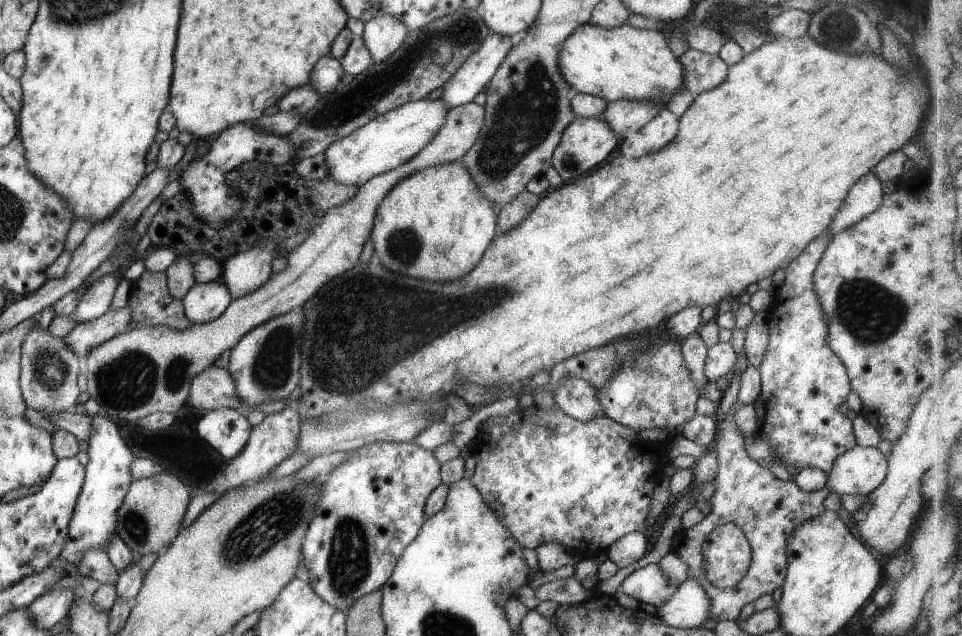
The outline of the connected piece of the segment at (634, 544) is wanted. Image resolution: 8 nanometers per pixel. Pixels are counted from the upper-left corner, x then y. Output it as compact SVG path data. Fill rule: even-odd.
M633 531L614 540L605 549L608 559L611 559L618 568L629 566L647 553L647 540L642 531Z

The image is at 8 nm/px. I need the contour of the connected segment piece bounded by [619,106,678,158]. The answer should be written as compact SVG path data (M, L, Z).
M665 106L649 122L632 133L627 133L619 144L619 152L625 158L637 158L651 154L665 146L677 134L677 116Z

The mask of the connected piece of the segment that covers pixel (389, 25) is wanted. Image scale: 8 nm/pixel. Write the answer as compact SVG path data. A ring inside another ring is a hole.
M381 10L364 22L362 39L371 55L372 62L384 61L398 46L408 33L406 26L392 14Z

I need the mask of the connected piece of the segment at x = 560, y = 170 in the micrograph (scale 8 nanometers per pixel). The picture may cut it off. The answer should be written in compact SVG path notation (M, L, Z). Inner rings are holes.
M575 117L561 131L559 142L551 153L550 164L560 176L561 182L569 182L597 166L615 148L617 138L604 120L597 117Z

